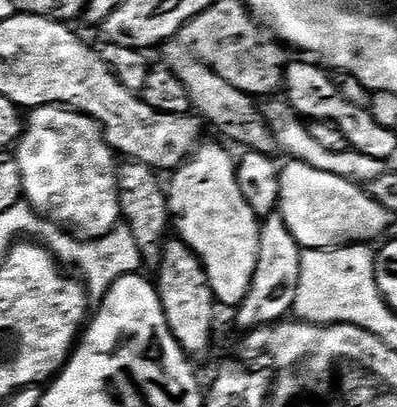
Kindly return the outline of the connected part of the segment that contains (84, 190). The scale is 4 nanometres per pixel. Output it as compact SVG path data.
M53 104L30 109L25 120L25 131L19 137L17 159L26 203L47 219L66 226L72 233L80 232L75 234L83 238L109 234L120 223L117 156L108 144L103 128L92 116Z

